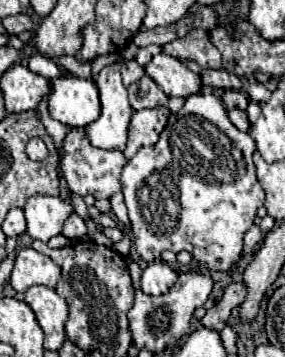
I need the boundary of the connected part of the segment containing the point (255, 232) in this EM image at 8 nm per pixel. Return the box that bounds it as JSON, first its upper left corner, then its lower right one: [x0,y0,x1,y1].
[245,225,261,255]

